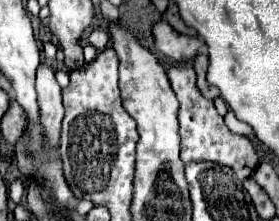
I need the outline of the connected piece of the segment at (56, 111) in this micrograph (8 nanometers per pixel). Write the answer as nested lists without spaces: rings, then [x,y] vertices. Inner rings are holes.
[[[41,64],[37,68],[37,94],[45,136],[49,138],[51,146],[57,146],[63,120],[63,104],[61,104],[61,86],[55,80],[55,68],[47,64]]]

